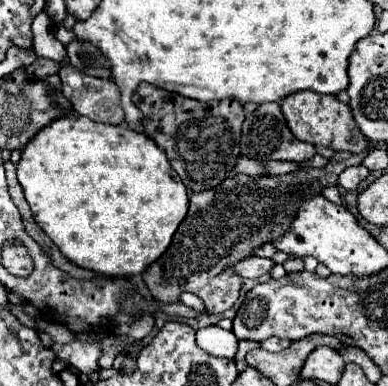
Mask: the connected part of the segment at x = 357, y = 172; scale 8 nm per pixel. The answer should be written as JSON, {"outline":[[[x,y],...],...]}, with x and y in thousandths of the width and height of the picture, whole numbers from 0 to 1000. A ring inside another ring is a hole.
{"outline":[[[920,427],[920,433],[894,433],[879,453],[874,453],[874,479],[889,490],[889,495],[915,495],[925,484],[925,474],[951,453],[946,433],[936,427]]]}

